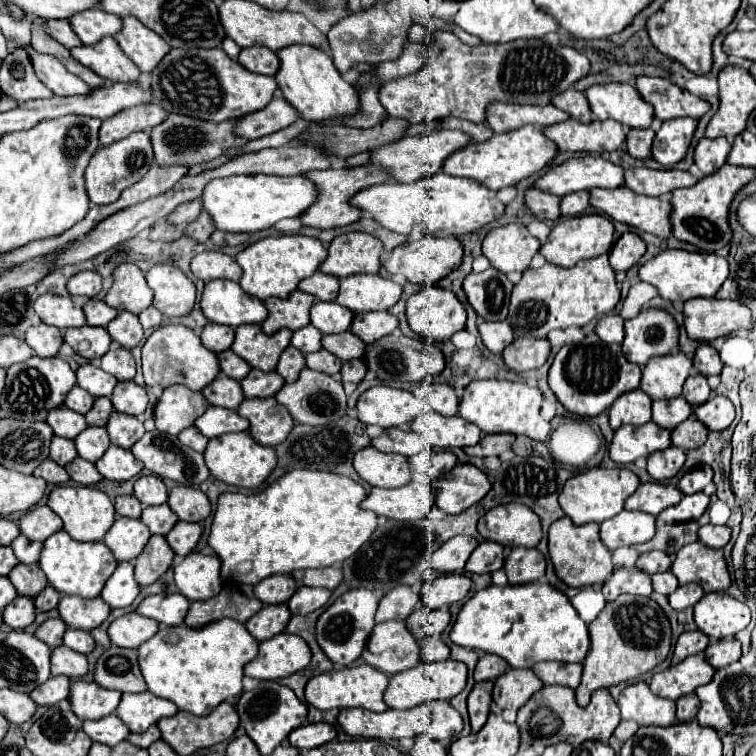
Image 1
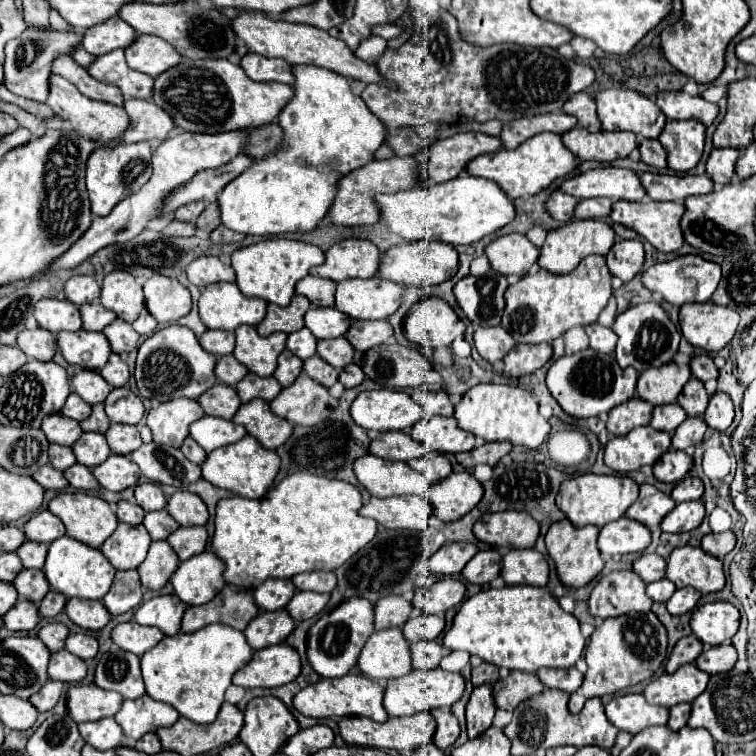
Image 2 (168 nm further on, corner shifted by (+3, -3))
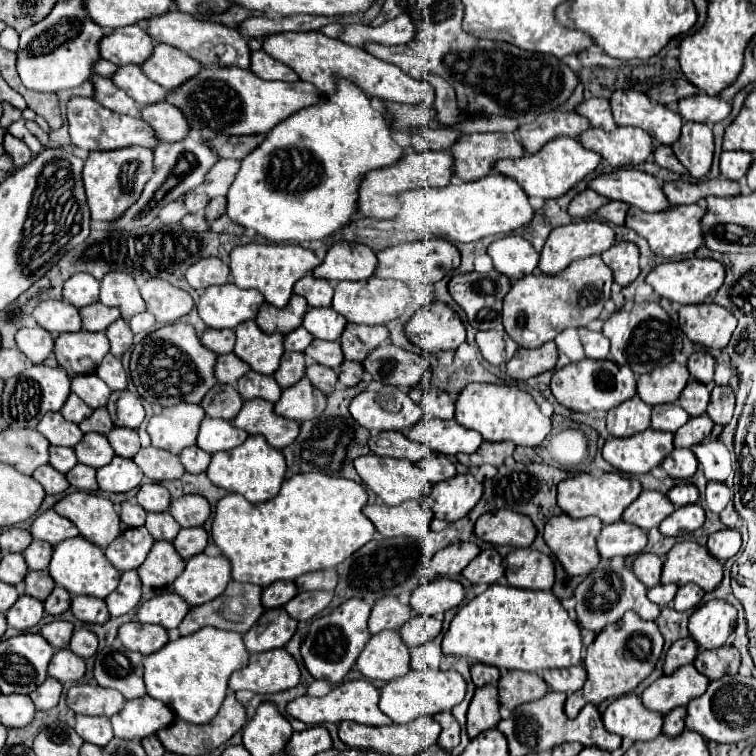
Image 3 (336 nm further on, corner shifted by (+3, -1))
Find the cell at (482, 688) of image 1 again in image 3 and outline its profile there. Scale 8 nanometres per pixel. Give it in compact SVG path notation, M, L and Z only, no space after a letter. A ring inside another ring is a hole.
M494 685L476 689L468 707L468 737L474 739L486 729L496 727L500 721L498 713L498 693Z

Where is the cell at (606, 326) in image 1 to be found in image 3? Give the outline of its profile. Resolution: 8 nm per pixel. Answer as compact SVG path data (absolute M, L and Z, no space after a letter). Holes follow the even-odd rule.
M580 327L578 335L582 339L586 357L590 357L590 359L606 359L608 357L610 341L604 337L602 331L590 331L586 327Z

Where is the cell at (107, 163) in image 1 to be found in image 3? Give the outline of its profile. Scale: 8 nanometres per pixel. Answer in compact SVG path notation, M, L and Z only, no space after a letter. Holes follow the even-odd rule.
M132 145L114 151L92 151L82 171L92 219L100 221L118 219L138 199L138 193L142 193L146 181L150 179L150 173L152 173L152 149Z

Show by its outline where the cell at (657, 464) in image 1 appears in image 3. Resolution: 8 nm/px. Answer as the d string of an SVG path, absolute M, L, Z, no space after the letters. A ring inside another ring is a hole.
M674 449L664 461L662 469L672 479L688 479L696 473L698 461L690 449Z

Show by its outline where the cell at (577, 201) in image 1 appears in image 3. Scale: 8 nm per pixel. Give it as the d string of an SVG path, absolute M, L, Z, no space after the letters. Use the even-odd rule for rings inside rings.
M608 201L606 205L602 205L596 215L604 217L606 221L614 223L614 225L624 225L624 217L626 217L626 209L628 205L622 203L622 201Z

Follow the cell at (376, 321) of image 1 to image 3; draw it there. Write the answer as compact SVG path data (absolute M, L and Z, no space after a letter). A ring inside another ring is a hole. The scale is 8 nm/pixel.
M348 323L340 343L342 343L342 351L346 359L352 361L364 361L366 355L376 349L378 345L388 341L388 329L386 325L354 325Z

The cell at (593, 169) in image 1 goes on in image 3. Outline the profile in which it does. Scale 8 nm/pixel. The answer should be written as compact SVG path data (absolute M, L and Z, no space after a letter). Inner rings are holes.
M616 169L612 173L598 175L588 183L588 189L594 189L606 199L618 199L648 213L670 207L656 177L638 169Z

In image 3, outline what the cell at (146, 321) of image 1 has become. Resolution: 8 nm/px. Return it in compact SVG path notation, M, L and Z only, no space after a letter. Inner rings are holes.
M144 311L144 313L140 313L140 315L134 315L134 317L128 321L128 325L130 325L130 329L132 329L134 333L144 333L144 335L148 335L148 333L154 331L156 319L154 319L148 311Z

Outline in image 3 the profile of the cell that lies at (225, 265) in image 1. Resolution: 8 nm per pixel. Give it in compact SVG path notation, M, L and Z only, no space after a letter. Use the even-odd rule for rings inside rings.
M208 257L208 259L202 259L202 261L194 263L186 271L186 281L196 291L202 291L202 289L206 289L210 285L228 283L230 281L230 269L228 269L228 265L222 259Z

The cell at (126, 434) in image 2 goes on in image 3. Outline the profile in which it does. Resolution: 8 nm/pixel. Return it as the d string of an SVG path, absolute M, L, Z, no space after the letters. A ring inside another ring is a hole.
M114 427L108 433L108 441L116 455L120 457L132 457L140 449L140 439L136 429L126 429L126 427Z

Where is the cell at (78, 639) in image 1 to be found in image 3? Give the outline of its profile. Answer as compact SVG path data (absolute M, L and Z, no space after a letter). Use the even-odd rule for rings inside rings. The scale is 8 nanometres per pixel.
M88 629L74 631L72 643L70 643L72 653L76 653L82 659L88 659L88 657L92 657L96 653L96 649L98 649L98 639L96 639L96 635L92 631L88 631Z

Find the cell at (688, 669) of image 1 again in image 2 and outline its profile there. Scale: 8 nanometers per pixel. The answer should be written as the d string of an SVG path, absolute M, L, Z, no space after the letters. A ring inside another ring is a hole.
M694 663L692 665L682 665L676 673L664 673L658 679L650 681L644 689L646 701L652 705L662 705L662 707L674 707L684 701L694 701L698 695L708 685L710 675L700 671Z

